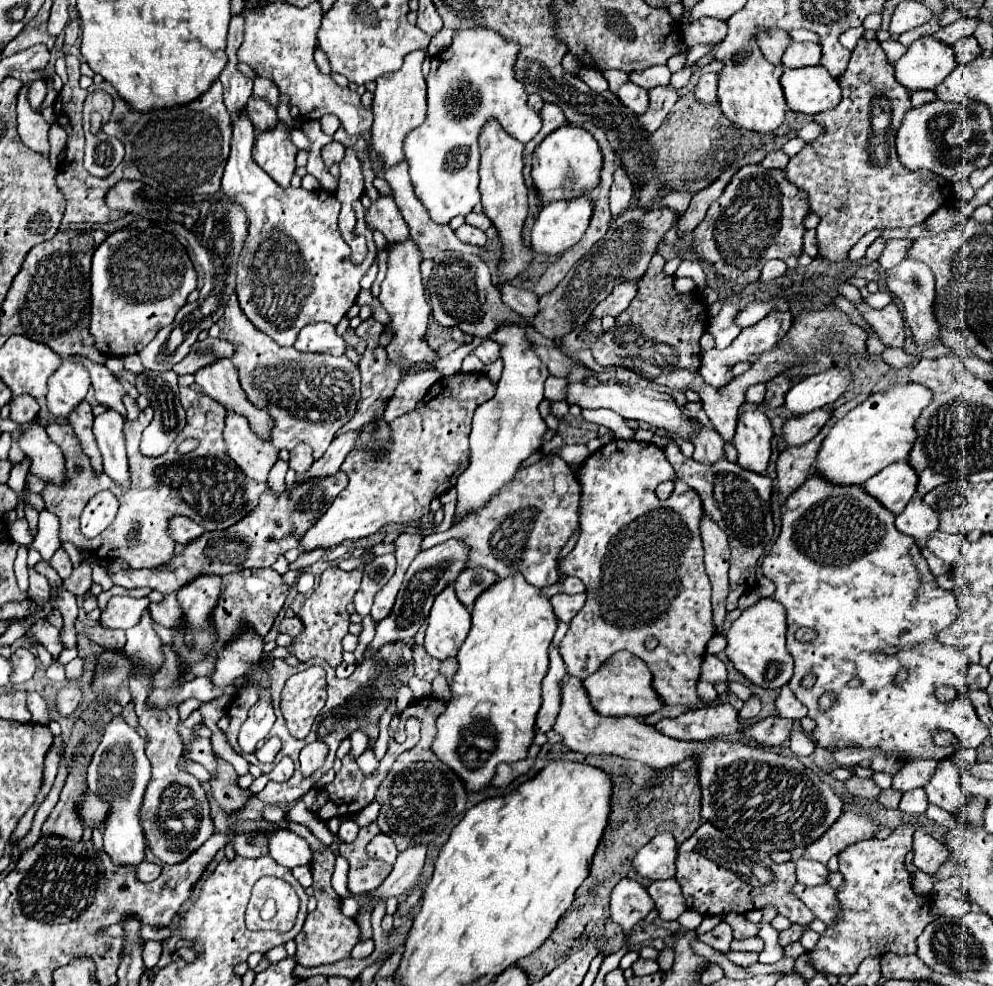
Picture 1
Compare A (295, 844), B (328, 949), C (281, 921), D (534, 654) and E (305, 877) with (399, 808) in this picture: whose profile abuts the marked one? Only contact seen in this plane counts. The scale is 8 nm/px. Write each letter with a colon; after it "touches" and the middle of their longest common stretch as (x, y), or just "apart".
A: apart
B: apart
C: apart
D: touches (439, 758)
E: apart

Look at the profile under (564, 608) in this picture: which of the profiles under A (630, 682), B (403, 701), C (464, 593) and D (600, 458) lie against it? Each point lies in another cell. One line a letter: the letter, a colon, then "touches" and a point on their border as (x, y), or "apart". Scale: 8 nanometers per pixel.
A: apart
B: apart
C: apart
D: touches (580, 608)

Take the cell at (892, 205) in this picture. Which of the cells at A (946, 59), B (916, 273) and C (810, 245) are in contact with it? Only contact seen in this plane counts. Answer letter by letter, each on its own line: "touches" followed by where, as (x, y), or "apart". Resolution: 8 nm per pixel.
A: touches (898, 82)
B: apart
C: touches (817, 240)

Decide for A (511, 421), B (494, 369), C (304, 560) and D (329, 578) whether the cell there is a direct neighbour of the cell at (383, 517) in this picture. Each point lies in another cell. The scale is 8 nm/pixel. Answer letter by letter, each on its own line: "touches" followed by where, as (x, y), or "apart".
A: touches (469, 435)
B: touches (489, 378)
C: touches (314, 550)
D: apart

